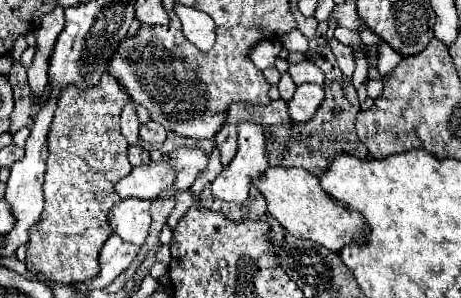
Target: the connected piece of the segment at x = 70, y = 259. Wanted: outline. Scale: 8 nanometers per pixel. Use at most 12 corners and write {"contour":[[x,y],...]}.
{"contour":[[107,74],[69,84],[47,136],[45,208],[27,266],[51,282],[99,274],[131,172],[129,96]]}

